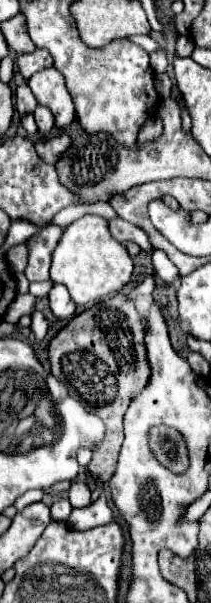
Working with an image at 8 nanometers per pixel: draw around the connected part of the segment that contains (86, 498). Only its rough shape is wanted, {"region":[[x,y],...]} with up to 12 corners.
{"region":[[72,481],[68,497],[72,507],[94,503],[84,481]]}

